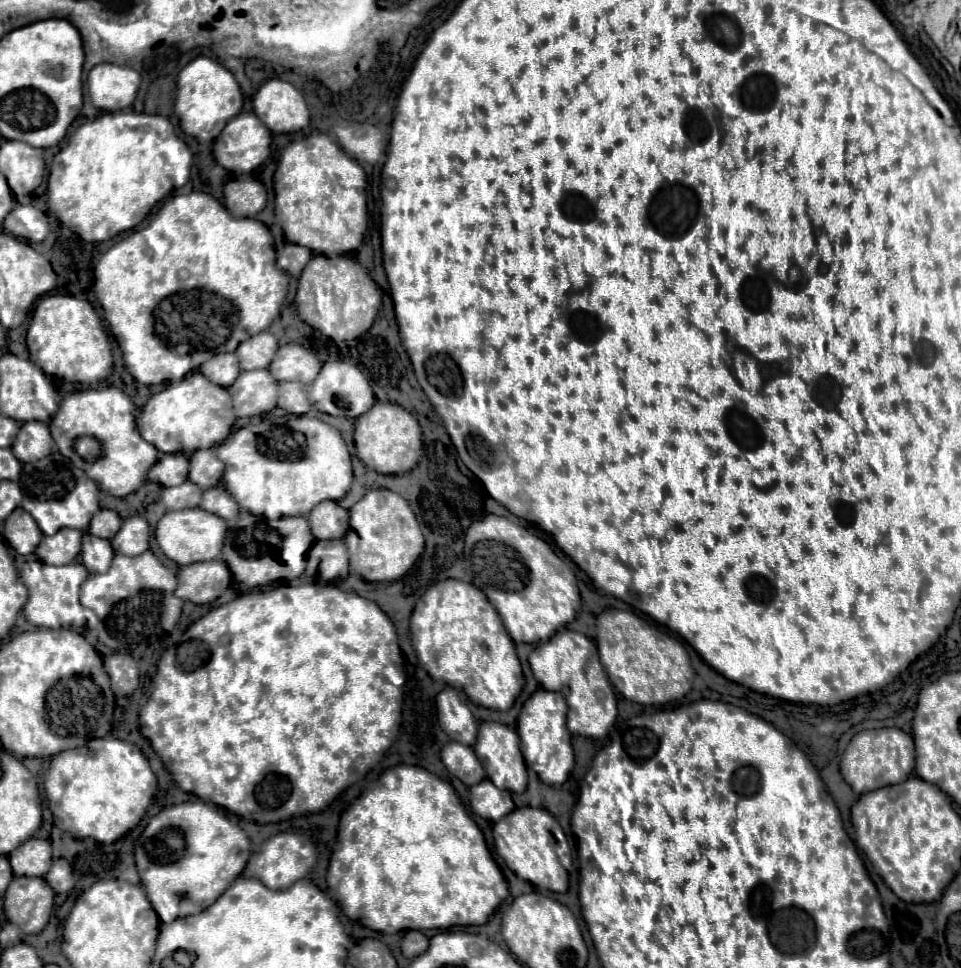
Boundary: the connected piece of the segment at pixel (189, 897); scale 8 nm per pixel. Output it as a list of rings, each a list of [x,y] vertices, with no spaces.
[[[179,803],[163,809],[157,817],[151,819],[147,829],[137,841],[137,869],[141,875],[141,885],[147,891],[147,897],[157,911],[159,919],[163,923],[171,923],[179,917],[197,915],[203,909],[207,909],[225,889],[241,875],[249,861],[249,837],[247,833],[231,823],[231,819],[215,805],[207,803]]]

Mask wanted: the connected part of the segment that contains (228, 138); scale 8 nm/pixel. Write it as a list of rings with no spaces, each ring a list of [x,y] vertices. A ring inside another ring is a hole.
[[[255,113],[233,117],[215,141],[215,161],[227,171],[240,175],[259,167],[271,153],[271,133]]]

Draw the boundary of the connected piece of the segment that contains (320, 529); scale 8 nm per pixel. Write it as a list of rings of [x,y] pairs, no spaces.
[[[321,501],[321,505],[317,505],[317,509],[313,509],[313,513],[309,513],[307,519],[315,539],[343,539],[349,531],[349,511],[339,507],[337,501]]]

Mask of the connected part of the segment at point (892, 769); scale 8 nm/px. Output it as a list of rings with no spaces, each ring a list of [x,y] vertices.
[[[867,729],[857,733],[841,759],[841,775],[855,793],[867,793],[887,785],[901,783],[915,767],[913,737],[901,729]]]

